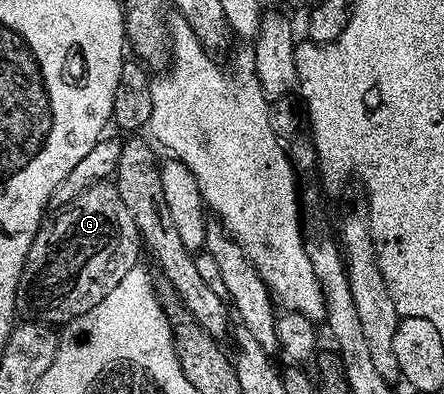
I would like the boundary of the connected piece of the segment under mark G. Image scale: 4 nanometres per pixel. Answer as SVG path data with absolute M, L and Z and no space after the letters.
M112 181L90 185L85 191L78 193L78 197L74 197L74 201L70 201L64 207L59 208L53 215L56 216L53 217L52 223L51 219L45 222L30 245L30 253L24 262L24 271L20 274L18 289L16 290L16 309L25 320L33 323L67 325L70 320L76 319L82 313L90 313L90 309L94 309L94 305L98 305L98 301L102 301L106 297L106 293L110 293L114 289L114 285L118 285L118 281L122 281L122 277L126 277L126 273L130 273L130 269L137 266L139 259L136 258L139 257L140 251L142 255L142 244L138 229L134 225L134 217L130 217L130 211L126 209L126 205L122 205L122 197L118 197L118 189L115 182Z

